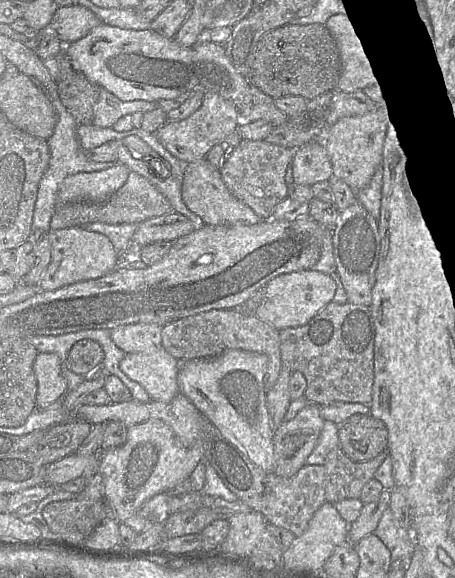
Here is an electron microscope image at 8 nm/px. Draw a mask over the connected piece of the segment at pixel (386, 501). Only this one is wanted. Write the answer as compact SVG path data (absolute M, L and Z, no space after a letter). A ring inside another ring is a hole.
M391 490L383 491L375 501L364 504L359 517L351 523L348 542L357 545L364 537L375 532L385 510L390 508Z

